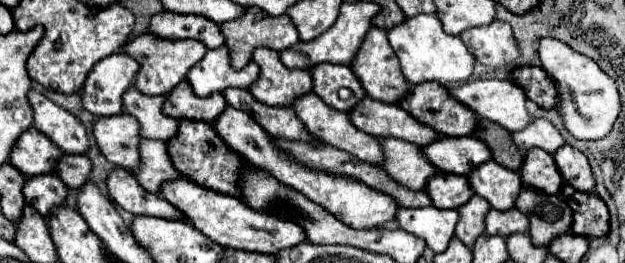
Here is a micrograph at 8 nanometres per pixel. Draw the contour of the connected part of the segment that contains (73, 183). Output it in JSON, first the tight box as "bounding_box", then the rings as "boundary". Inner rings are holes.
{"bounding_box":[55,155,91,189],"boundary":[[[63,155],[63,161],[59,161],[59,173],[55,173],[67,187],[79,189],[87,181],[91,173],[91,161],[87,155]]]}

